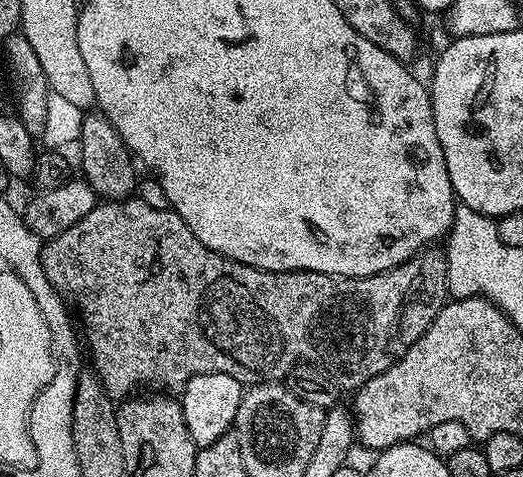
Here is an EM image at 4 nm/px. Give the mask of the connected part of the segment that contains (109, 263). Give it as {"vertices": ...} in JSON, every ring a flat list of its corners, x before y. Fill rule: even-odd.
{"vertices":[[138,198,96,203,95,208,89,210,85,218,81,218,81,222,75,222,61,234,48,239,40,247,39,253,45,278,49,278,49,282,58,290,60,296,70,301,77,316,79,311,79,316,83,319,83,328,87,331,85,348,86,351,87,348,91,351,90,367,105,386,112,400,116,402,130,397,138,389,135,388,138,384,156,384,159,387,156,389,159,390,171,390,167,388,181,390,197,374,220,372,229,374,229,378,237,378,245,386,250,386,282,381,290,377,302,364,314,366,326,372,331,378,340,376,341,379,348,380,352,386,365,384,369,378,389,370,389,366,398,362,405,354,405,350,409,350,409,346,413,346,413,342,417,342,417,338,421,338,421,334,429,330,433,318,437,318,437,314,449,300,447,253,439,246,428,246,423,251,410,256,404,264,372,276,334,276,324,272,270,272,242,264,209,250,209,246,197,242,193,230,189,230,189,226,185,226,183,219,176,212,171,211,170,207,165,210,153,210,153,206,145,206,145,202]]}

